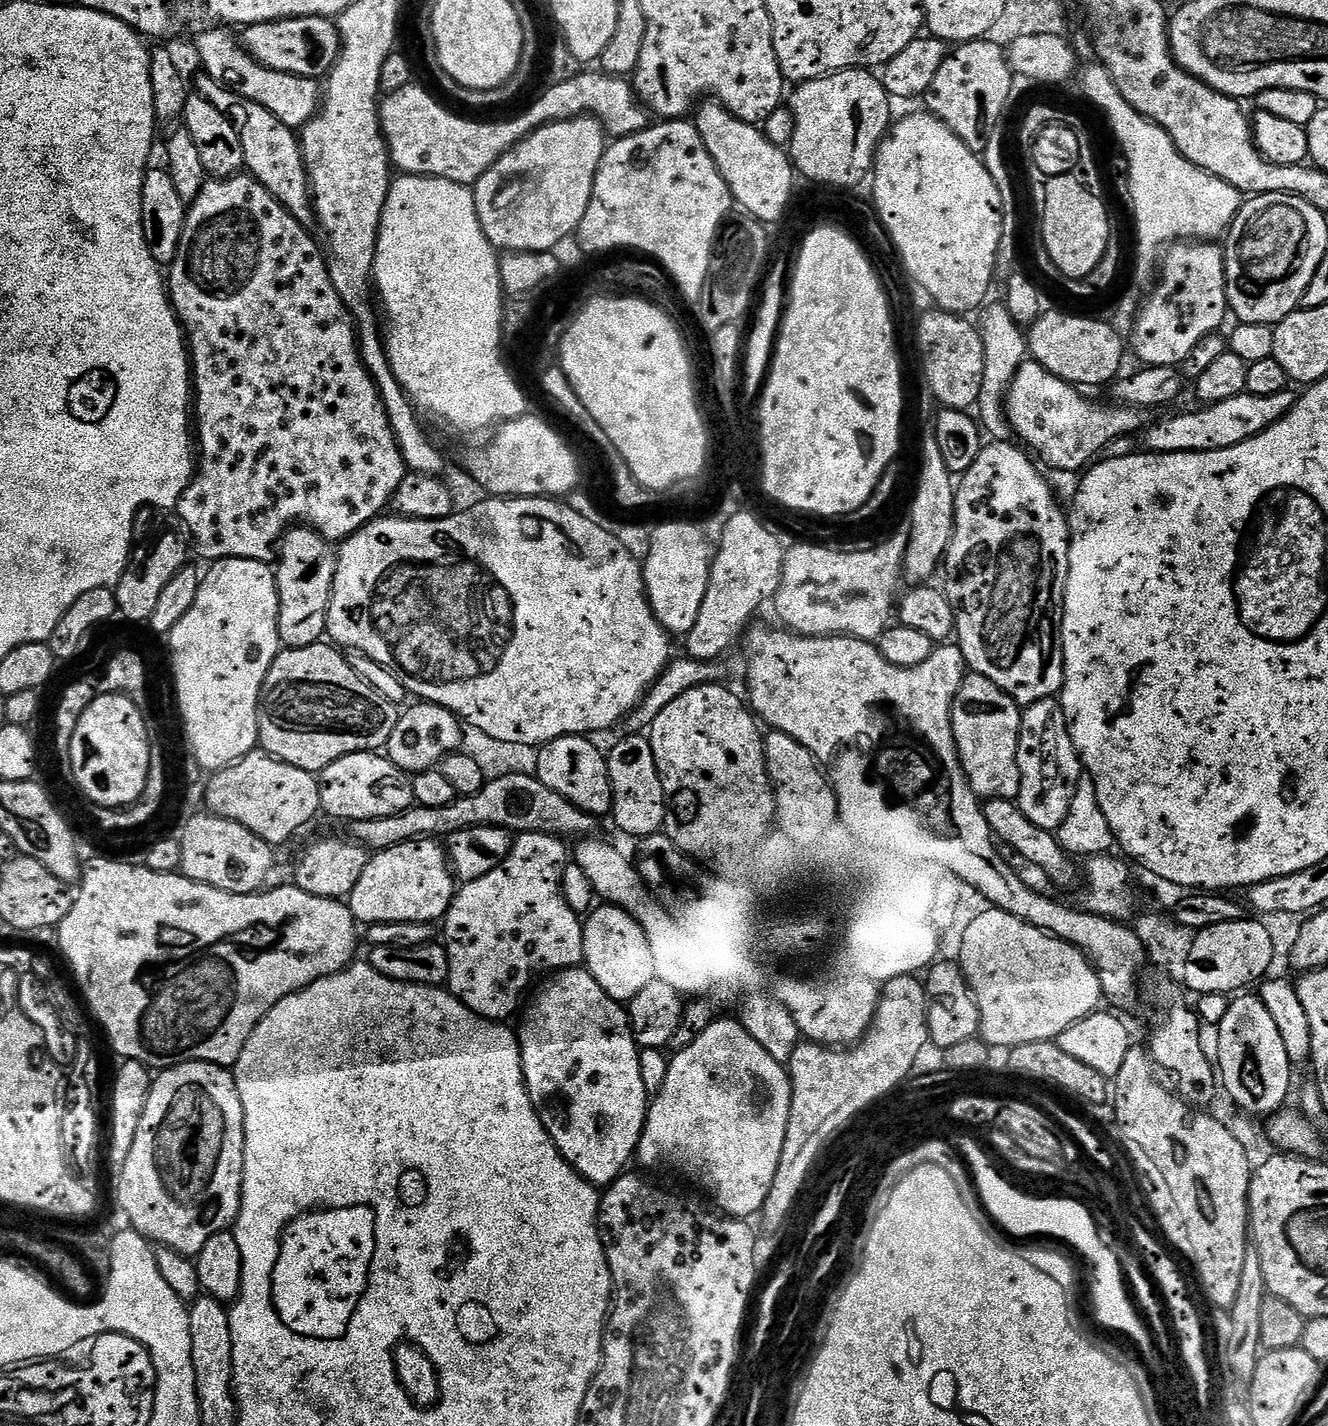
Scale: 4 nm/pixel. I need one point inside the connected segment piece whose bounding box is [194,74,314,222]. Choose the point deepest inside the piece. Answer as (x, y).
(272, 155)

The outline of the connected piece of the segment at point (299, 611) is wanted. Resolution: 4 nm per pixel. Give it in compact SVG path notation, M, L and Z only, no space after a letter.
M293 526L282 537L278 560L279 556L280 565L277 563L274 571L280 599L276 625L281 645L284 648L305 648L321 643L328 627L328 603L332 597L333 549L329 541L311 528Z

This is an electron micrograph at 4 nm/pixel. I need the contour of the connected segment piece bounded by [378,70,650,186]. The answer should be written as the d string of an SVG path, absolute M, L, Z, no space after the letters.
M581 70L574 78L567 82L558 82L545 87L545 92L529 106L525 112L512 116L509 120L496 120L493 124L483 124L480 120L463 120L452 112L447 112L430 93L424 88L419 88L419 83L407 84L402 90L385 95L378 104L378 128L387 147L391 163L400 167L401 173L410 176L433 176L449 180L455 184L474 186L504 157L520 140L525 140L529 134L536 132L542 126L553 124L559 120L572 120L575 116L591 116L597 120L604 130L605 137L619 138L632 136L649 127L650 113L636 97L636 89L623 76L610 76L599 70Z

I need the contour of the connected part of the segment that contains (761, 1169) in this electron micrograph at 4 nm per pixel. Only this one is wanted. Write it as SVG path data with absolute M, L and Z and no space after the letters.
M717 1018L694 1038L694 1042L690 1042L690 1046L686 1046L669 1059L666 1082L662 1082L662 1090L658 1090L651 1097L648 1115L644 1118L644 1132L636 1144L635 1159L637 1161L640 1159L640 1164L644 1168L669 1168L672 1172L681 1172L682 1175L689 1176L694 1183L701 1184L712 1195L713 1202L717 1204L715 1207L723 1215L747 1221L752 1218L748 1216L754 1215L756 1211L759 1213L763 1209L766 1198L770 1194L772 1179L778 1170L778 1162L782 1158L782 1142L786 1142L786 1122L790 1118L791 1101L792 1083L788 1080L787 1067L781 1061L770 1058L770 1054L766 1054L766 1050L762 1050L762 1046L758 1046L758 1042L750 1038L750 1034L739 1019Z

